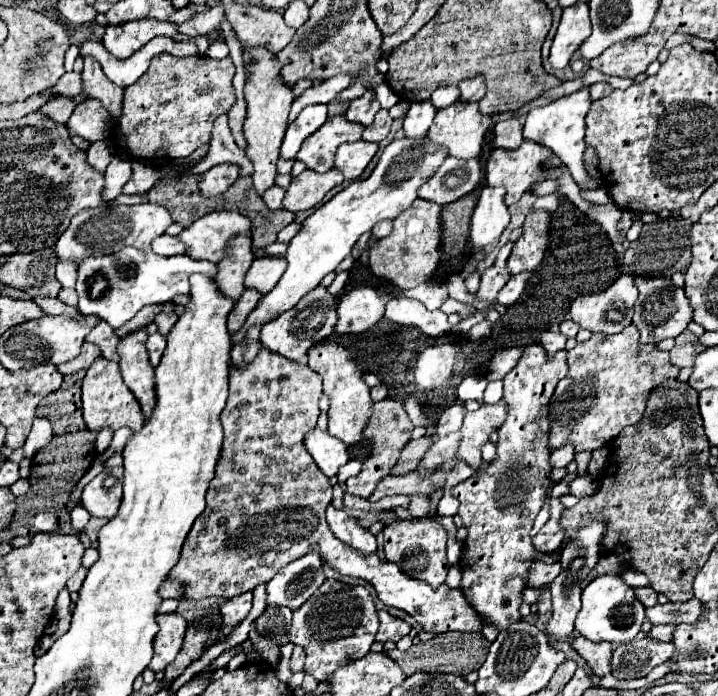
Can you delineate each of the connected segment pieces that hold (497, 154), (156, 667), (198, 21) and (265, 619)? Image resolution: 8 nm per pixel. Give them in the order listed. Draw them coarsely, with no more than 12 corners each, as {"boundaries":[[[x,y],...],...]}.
{"boundaries":[[[532,140],[496,148],[486,184],[510,206],[542,176],[552,152]],[[158,614],[154,658],[160,672],[180,652],[188,624],[180,614]],[[222,6],[208,8],[178,26],[186,36],[206,36],[220,28]],[[266,606],[254,620],[260,636],[284,646],[292,610]]]}

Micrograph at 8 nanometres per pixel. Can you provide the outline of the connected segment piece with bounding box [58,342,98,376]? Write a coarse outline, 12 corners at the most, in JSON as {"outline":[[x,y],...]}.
{"outline":[[82,344],[74,360],[60,364],[64,376],[86,370],[96,358],[98,348]]}

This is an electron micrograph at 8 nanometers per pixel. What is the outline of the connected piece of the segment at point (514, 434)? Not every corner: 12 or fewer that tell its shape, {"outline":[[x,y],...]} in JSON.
{"outline":[[522,348],[504,376],[498,458],[452,494],[462,592],[520,620],[530,528],[552,486],[546,406],[566,350]]}

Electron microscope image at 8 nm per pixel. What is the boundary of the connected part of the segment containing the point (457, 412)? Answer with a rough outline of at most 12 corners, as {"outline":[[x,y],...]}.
{"outline":[[452,404],[436,424],[436,438],[460,430],[466,408]]}

